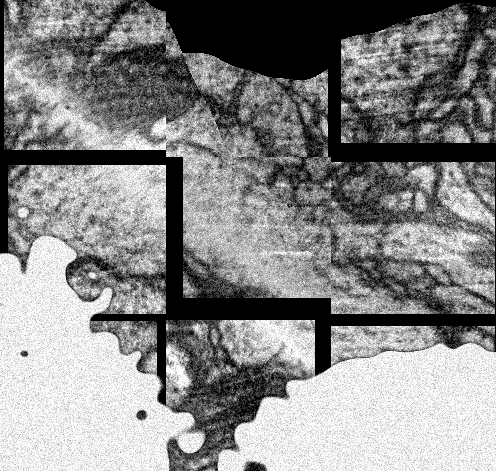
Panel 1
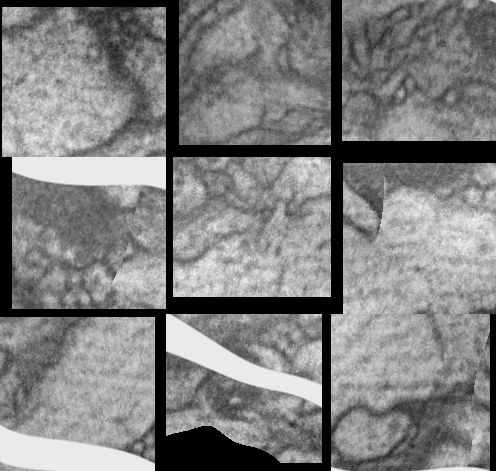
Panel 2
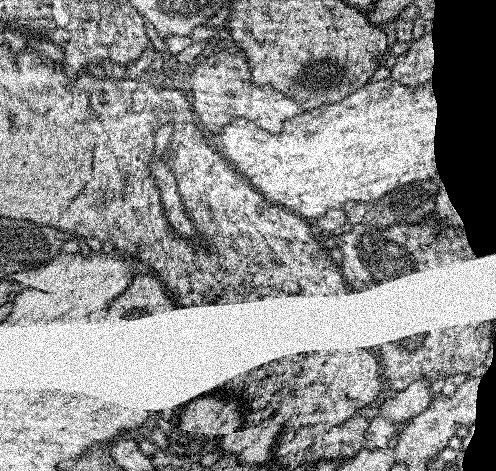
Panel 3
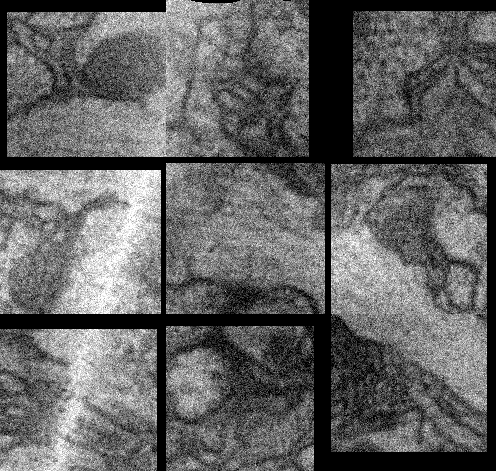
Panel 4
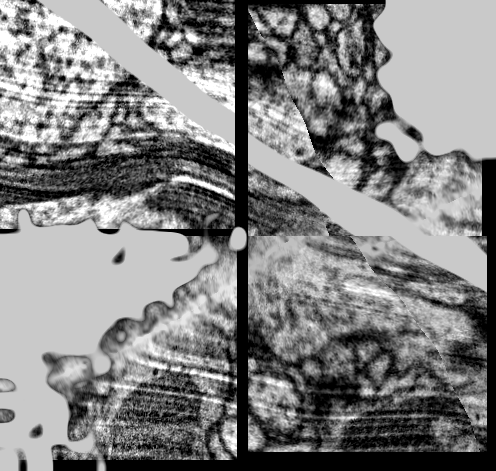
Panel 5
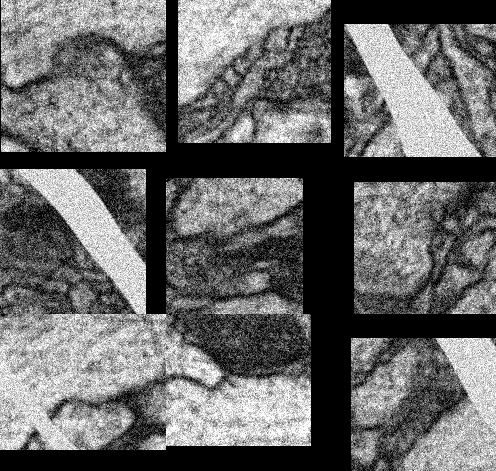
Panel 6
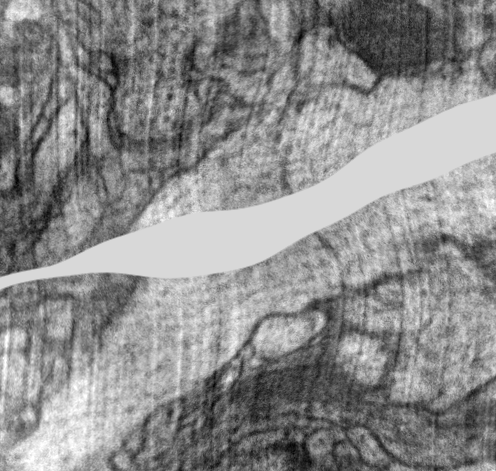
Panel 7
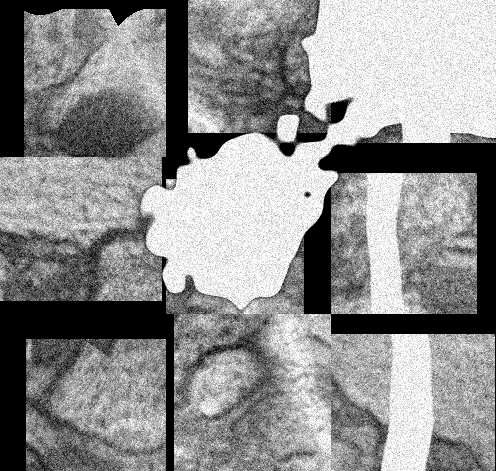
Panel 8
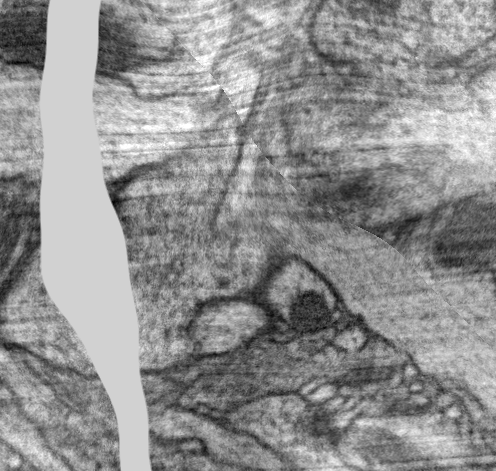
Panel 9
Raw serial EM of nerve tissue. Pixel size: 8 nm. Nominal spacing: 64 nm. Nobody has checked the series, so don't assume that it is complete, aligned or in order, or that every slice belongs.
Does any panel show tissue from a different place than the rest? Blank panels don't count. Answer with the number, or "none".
5

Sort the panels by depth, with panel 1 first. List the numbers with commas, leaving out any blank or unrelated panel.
1, 2, 7, 6, 4, 8, 9, 3

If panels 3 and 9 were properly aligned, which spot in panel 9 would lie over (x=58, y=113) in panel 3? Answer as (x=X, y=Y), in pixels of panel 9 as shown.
(x=431, y=111)

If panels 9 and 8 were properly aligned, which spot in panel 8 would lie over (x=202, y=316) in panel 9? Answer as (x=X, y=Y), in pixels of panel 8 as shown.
(x=204, y=370)

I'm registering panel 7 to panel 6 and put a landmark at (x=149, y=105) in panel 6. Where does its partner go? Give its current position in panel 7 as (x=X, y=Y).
(x=493, y=293)

